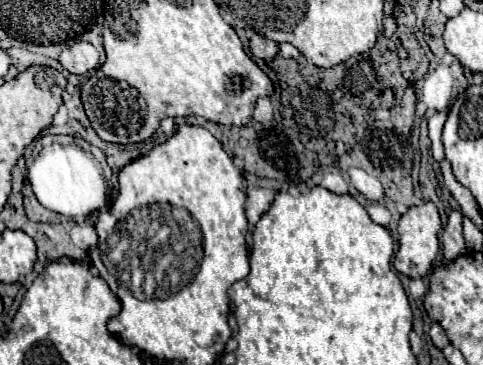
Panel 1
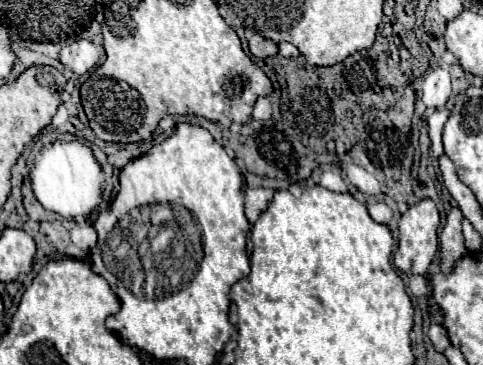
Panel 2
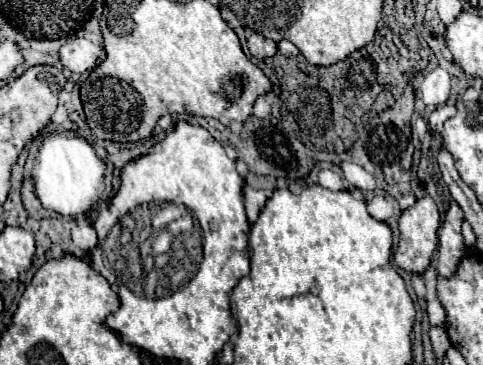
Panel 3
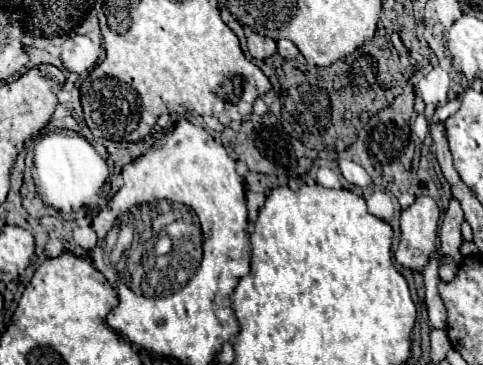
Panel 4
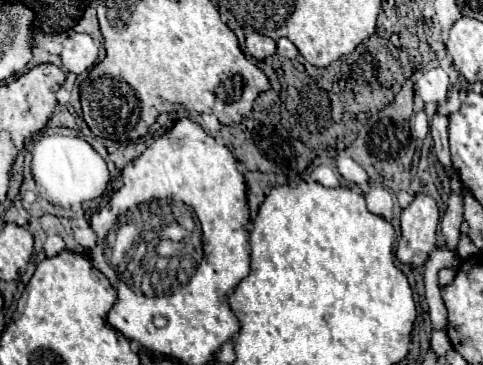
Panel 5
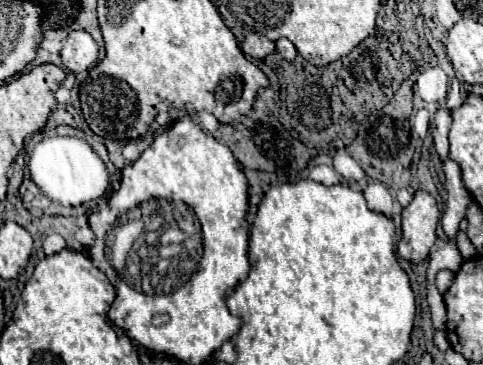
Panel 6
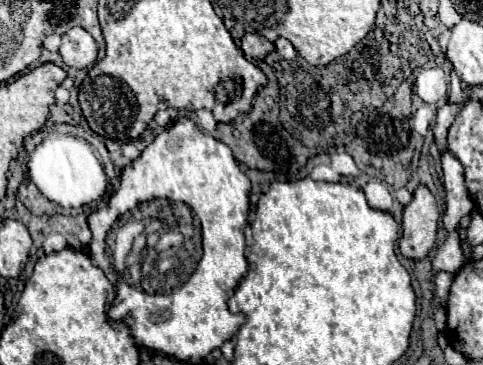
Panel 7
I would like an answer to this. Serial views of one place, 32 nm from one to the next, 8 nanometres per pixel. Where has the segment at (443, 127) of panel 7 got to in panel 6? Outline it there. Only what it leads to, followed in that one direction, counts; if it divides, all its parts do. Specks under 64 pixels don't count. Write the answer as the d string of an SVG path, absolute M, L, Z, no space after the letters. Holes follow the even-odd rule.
M440 108L434 116L432 122L432 136L434 136L434 146L436 152L440 154L442 160L448 158L448 130L452 124L452 112L448 108Z

